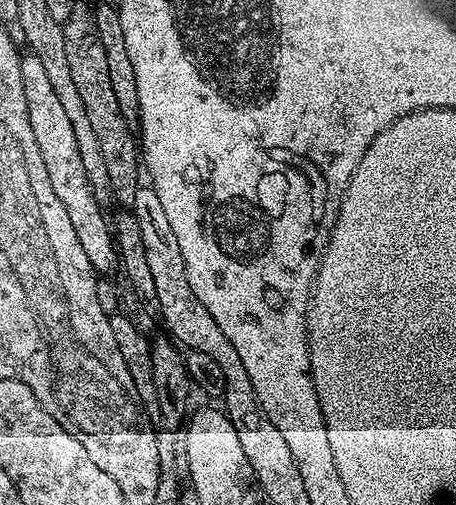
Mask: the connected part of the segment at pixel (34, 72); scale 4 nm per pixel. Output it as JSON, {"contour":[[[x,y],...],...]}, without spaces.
{"contour":[[[29,51],[20,56],[20,83],[24,87],[24,103],[28,103],[28,123],[32,123],[32,136],[36,138],[36,147],[40,147],[40,156],[48,171],[48,183],[52,183],[56,199],[60,199],[68,219],[72,219],[76,239],[80,239],[80,247],[84,247],[88,263],[92,263],[95,274],[117,274],[120,260],[112,225],[108,217],[102,214],[103,202],[96,199],[92,183],[84,171],[80,150],[76,148],[76,131],[72,131],[72,122],[68,120],[64,106],[52,88],[44,63],[40,63],[40,59],[36,59],[36,55]]]}

